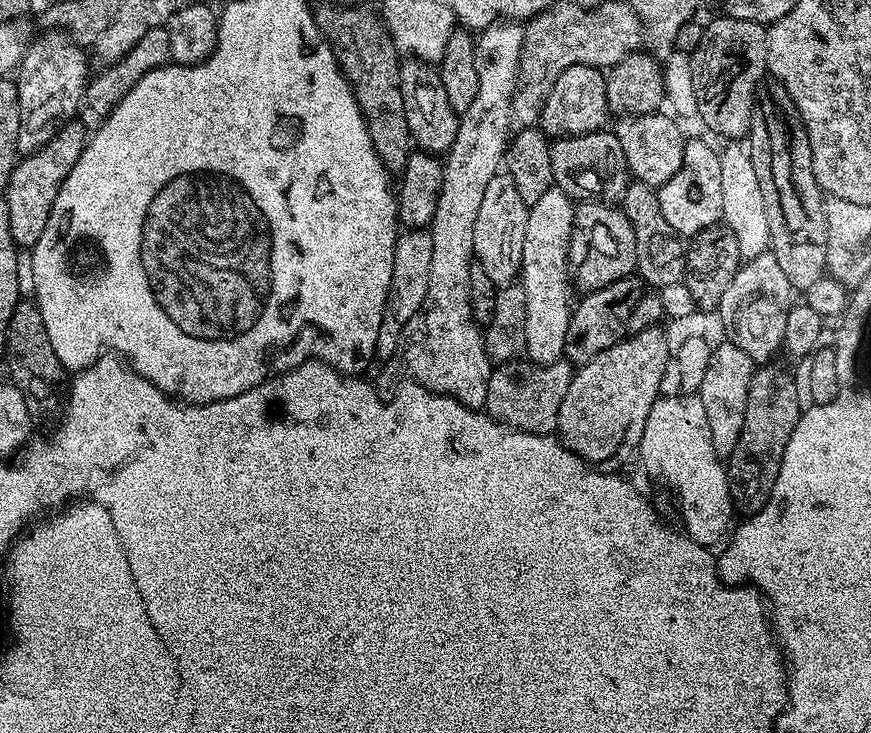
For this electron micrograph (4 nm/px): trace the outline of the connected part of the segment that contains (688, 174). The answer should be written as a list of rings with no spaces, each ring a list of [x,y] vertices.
[[[689,139],[684,145],[682,166],[678,166],[678,174],[674,174],[674,178],[670,178],[670,182],[662,185],[656,193],[656,197],[658,206],[662,206],[662,214],[666,218],[666,222],[670,222],[670,226],[674,226],[674,230],[680,236],[691,238],[702,230],[719,225],[722,220],[722,166],[719,151],[715,147],[712,149],[704,140]]]

